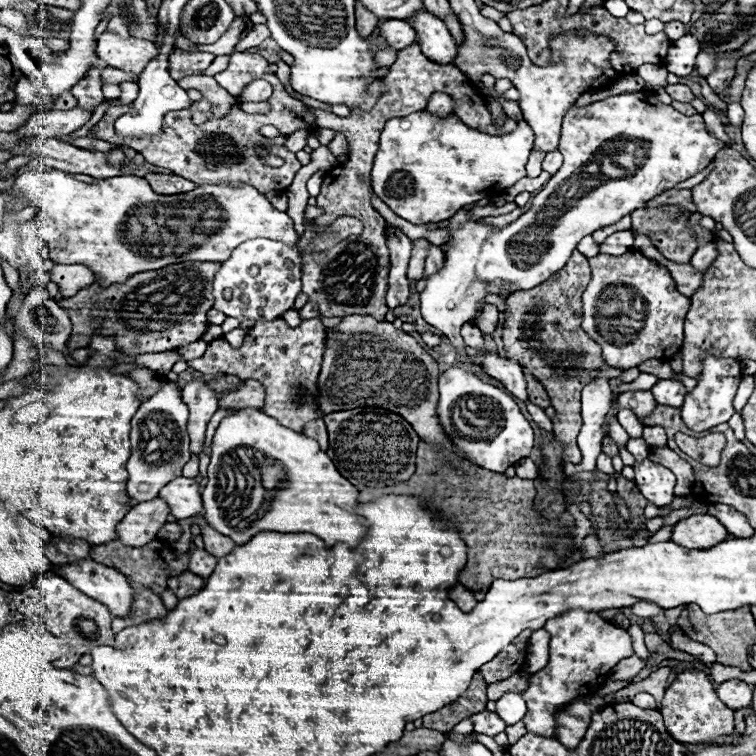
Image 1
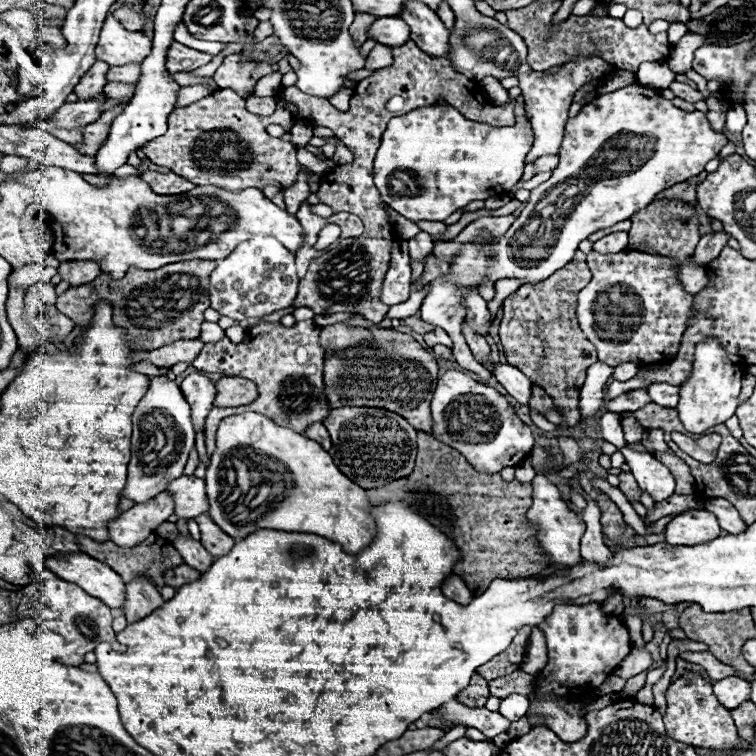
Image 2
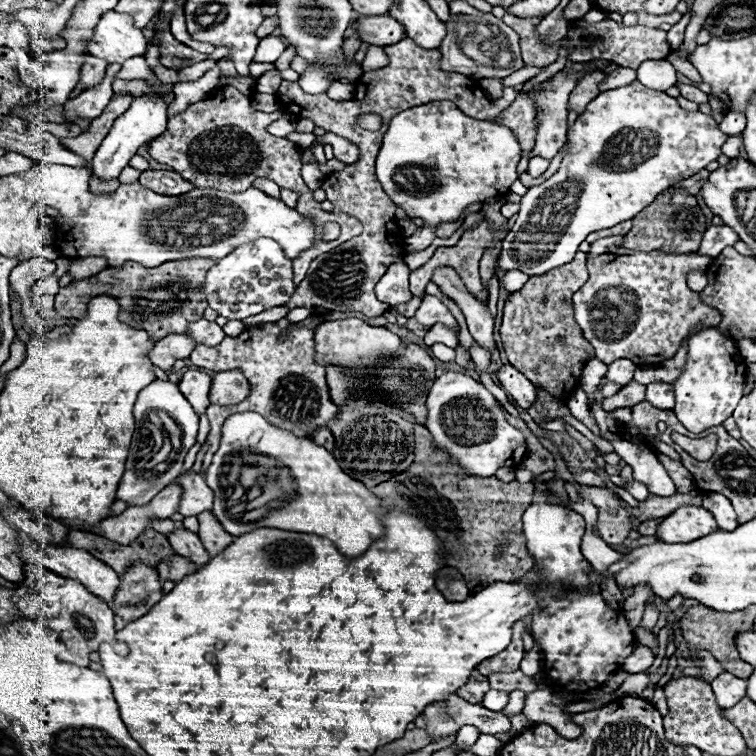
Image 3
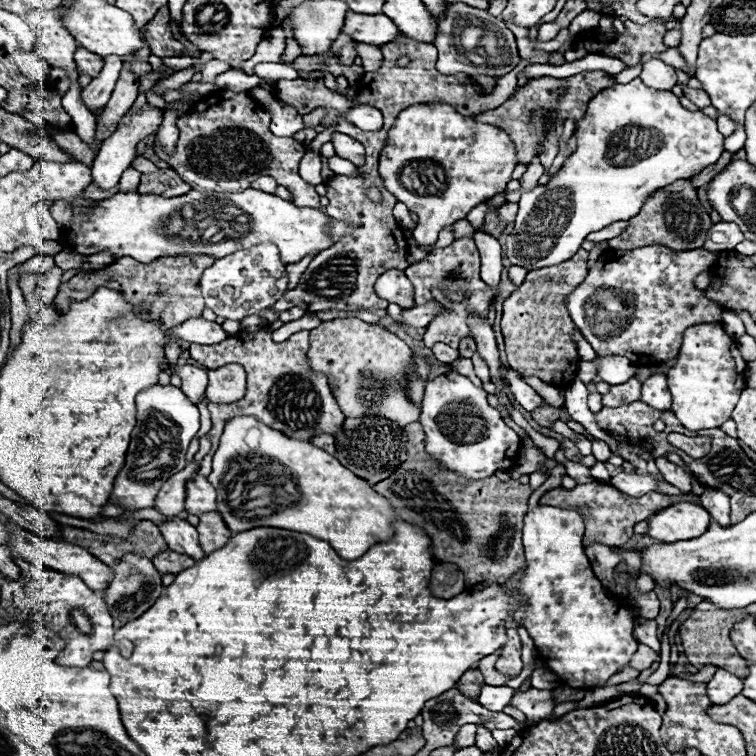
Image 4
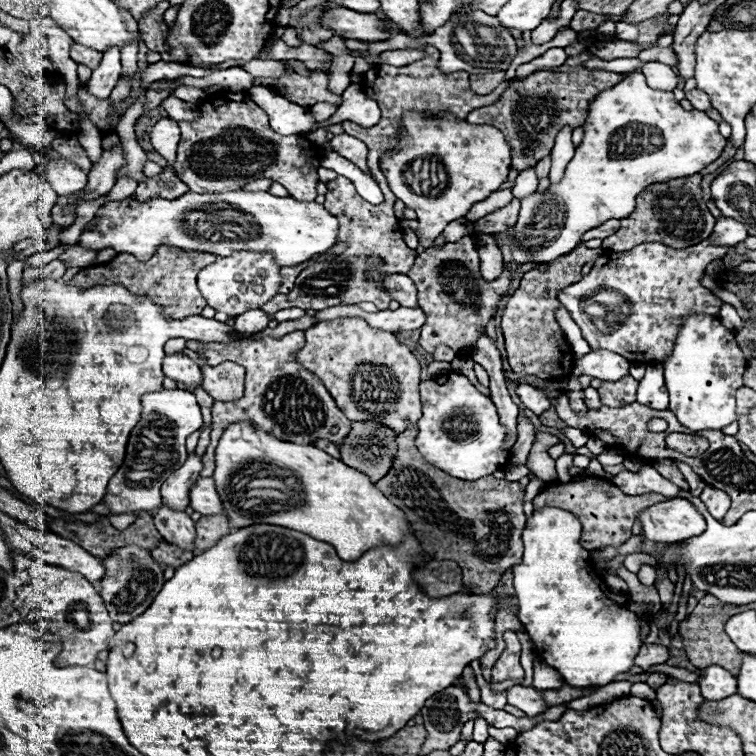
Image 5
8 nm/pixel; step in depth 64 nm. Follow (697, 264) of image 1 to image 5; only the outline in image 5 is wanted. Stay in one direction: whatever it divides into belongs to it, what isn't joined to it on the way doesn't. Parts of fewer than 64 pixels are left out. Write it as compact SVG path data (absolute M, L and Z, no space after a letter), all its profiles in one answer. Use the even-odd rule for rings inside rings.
M718 218L712 232L712 244L720 246L734 246L746 238L748 238L746 226L742 226L742 222L732 218Z

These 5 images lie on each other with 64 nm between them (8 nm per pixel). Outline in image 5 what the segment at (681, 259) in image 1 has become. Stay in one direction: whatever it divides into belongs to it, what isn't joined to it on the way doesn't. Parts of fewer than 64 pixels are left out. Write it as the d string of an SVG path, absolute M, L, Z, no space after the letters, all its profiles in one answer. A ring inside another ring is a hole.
M700 174L674 178L666 182L656 182L646 186L644 192L636 198L636 208L632 216L622 218L622 228L614 236L608 236L604 240L604 248L618 252L618 250L630 250L642 242L662 242L670 248L688 248L692 244L698 244L706 240L712 234L712 228L716 224L716 218L706 208L706 202L702 198L700 188ZM630 228L630 230L626 230ZM636 228L636 230L632 230Z

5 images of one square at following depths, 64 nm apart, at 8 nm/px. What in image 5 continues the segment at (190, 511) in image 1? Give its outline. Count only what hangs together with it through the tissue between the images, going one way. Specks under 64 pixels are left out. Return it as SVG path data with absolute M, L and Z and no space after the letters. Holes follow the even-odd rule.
M200 478L194 484L194 488L190 490L190 506L196 512L200 512L202 516L206 512L222 512L224 514L220 496L216 492L216 484L214 484L212 478Z

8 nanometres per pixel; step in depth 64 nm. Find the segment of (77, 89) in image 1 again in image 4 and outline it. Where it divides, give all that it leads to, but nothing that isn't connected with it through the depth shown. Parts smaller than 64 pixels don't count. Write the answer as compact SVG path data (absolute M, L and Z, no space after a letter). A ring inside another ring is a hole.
M78 46L78 50L74 52L74 60L76 60L76 64L78 64L78 72L86 72L86 74L90 74L92 78L98 76L98 72L102 70L102 64L104 64L100 56L94 56L92 52L88 52L88 50L82 48L82 46Z

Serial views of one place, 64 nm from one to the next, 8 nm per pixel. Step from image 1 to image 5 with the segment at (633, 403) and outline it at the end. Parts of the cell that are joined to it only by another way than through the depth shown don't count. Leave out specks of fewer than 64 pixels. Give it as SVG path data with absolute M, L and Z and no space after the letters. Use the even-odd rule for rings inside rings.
M624 376L616 382L602 382L598 388L600 402L604 406L632 404L636 400L636 388L638 388L638 380L634 380L632 376Z

